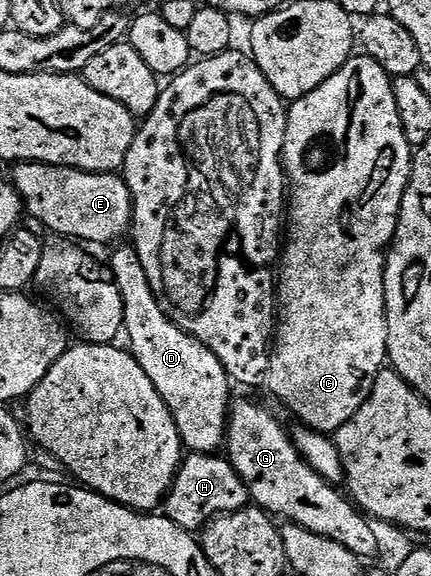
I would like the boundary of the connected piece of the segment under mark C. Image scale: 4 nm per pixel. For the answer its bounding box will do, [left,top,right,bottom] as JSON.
[270,56,412,435]

